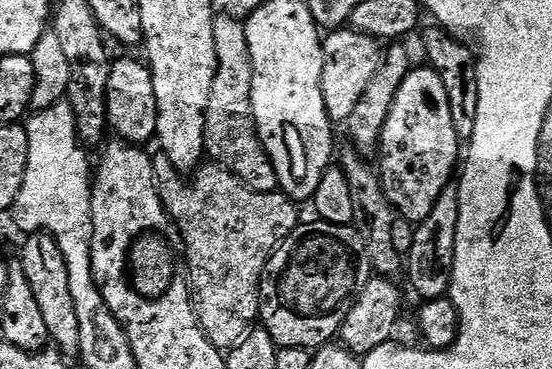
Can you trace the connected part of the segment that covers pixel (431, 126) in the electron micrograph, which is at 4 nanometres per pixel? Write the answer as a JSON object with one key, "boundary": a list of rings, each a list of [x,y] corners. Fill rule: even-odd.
{"boundary":[[[431,67],[423,68],[409,68],[408,74],[402,79],[402,83],[393,97],[393,102],[390,103],[390,109],[378,142],[378,150],[380,149],[378,176],[385,199],[399,216],[401,213],[406,220],[412,221],[411,223],[424,221],[426,215],[430,215],[434,203],[453,180],[452,168],[456,165],[456,156],[459,153],[461,156],[462,153],[461,142],[456,136],[456,129],[450,119],[450,109],[440,74]]]}

